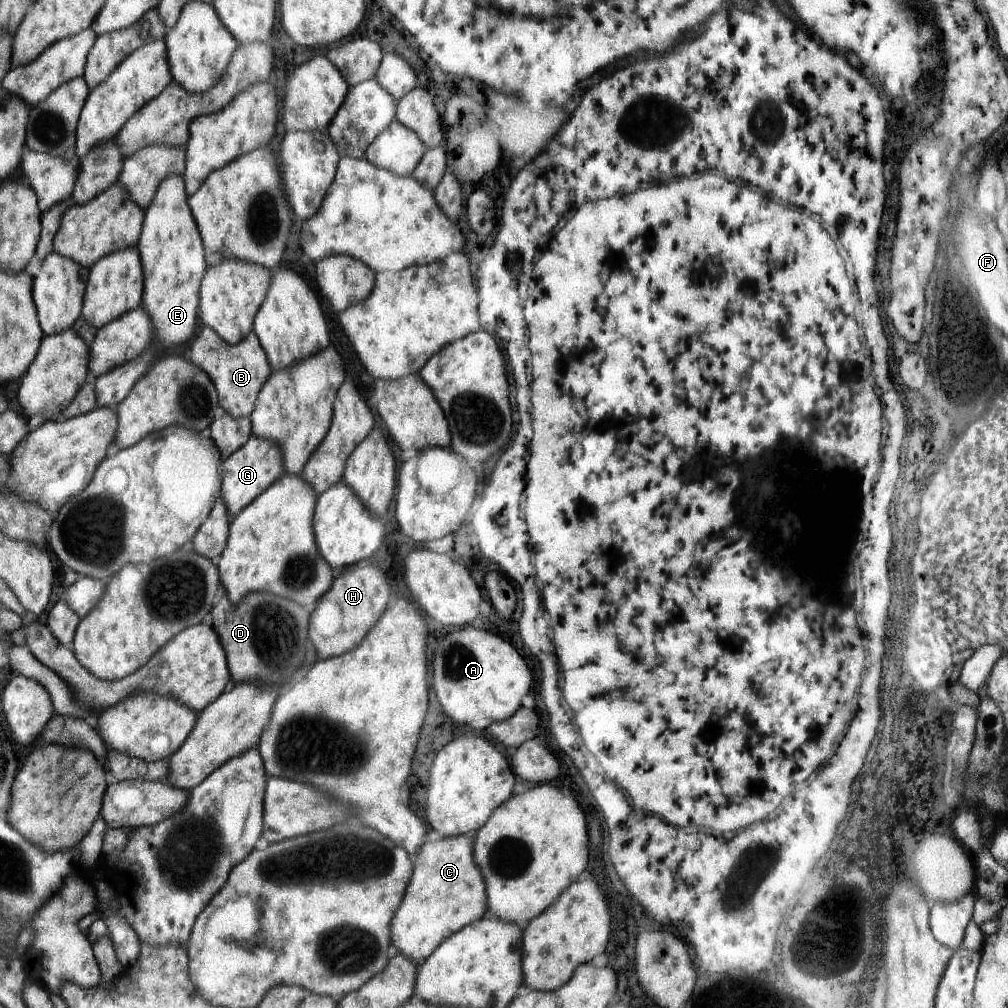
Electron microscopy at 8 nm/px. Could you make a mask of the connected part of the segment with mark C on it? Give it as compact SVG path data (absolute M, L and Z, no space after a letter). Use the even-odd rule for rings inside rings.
M460 835L420 845L408 890L404 892L400 910L396 910L396 918L392 918L390 926L393 951L402 953L416 966L420 966L444 939L474 920L480 920L486 912L484 880L472 860L473 842L473 835Z

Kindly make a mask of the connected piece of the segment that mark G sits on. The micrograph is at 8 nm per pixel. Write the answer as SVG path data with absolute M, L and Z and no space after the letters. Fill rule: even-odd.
M254 436L223 460L223 483L221 484L221 497L226 505L230 518L234 518L245 509L256 497L259 497L280 475L285 472L283 467L283 454L273 441L259 439Z

